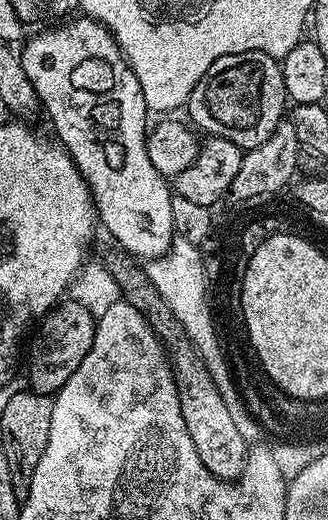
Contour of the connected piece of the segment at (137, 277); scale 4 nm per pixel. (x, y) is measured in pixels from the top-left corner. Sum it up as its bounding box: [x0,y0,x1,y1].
[115,265,250,481]

